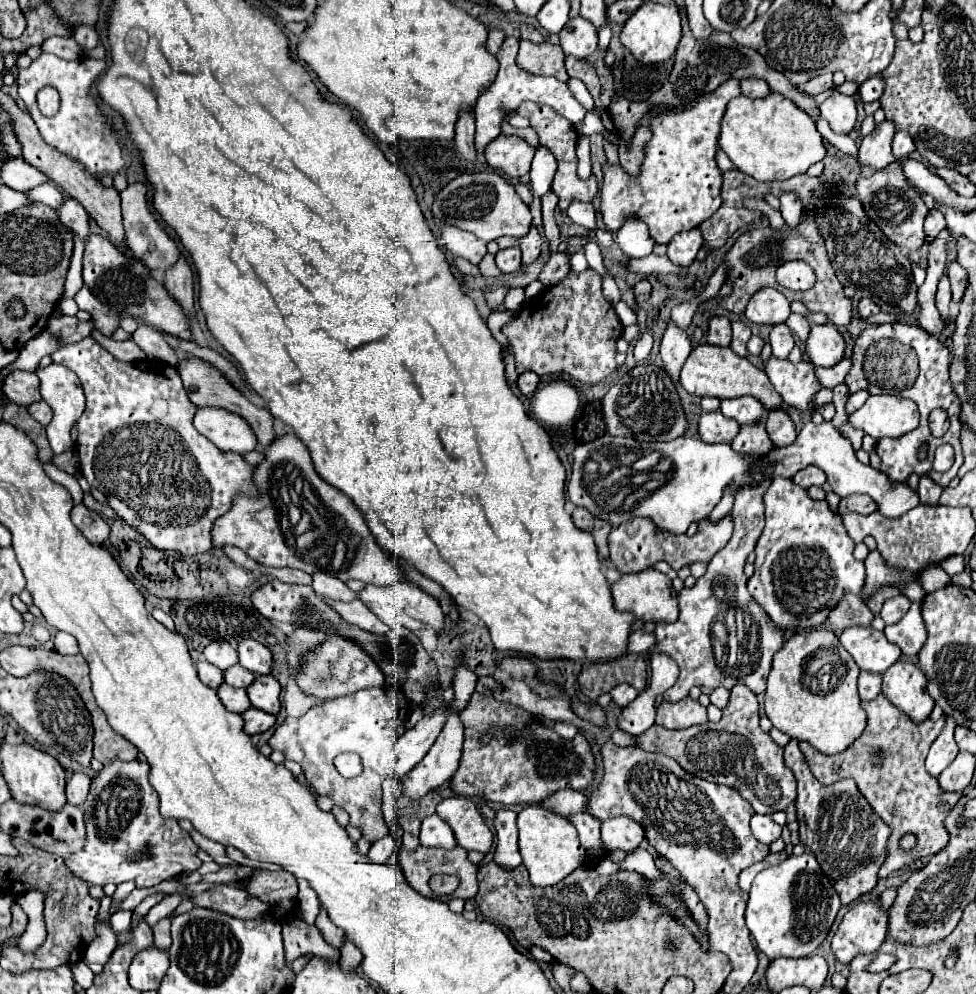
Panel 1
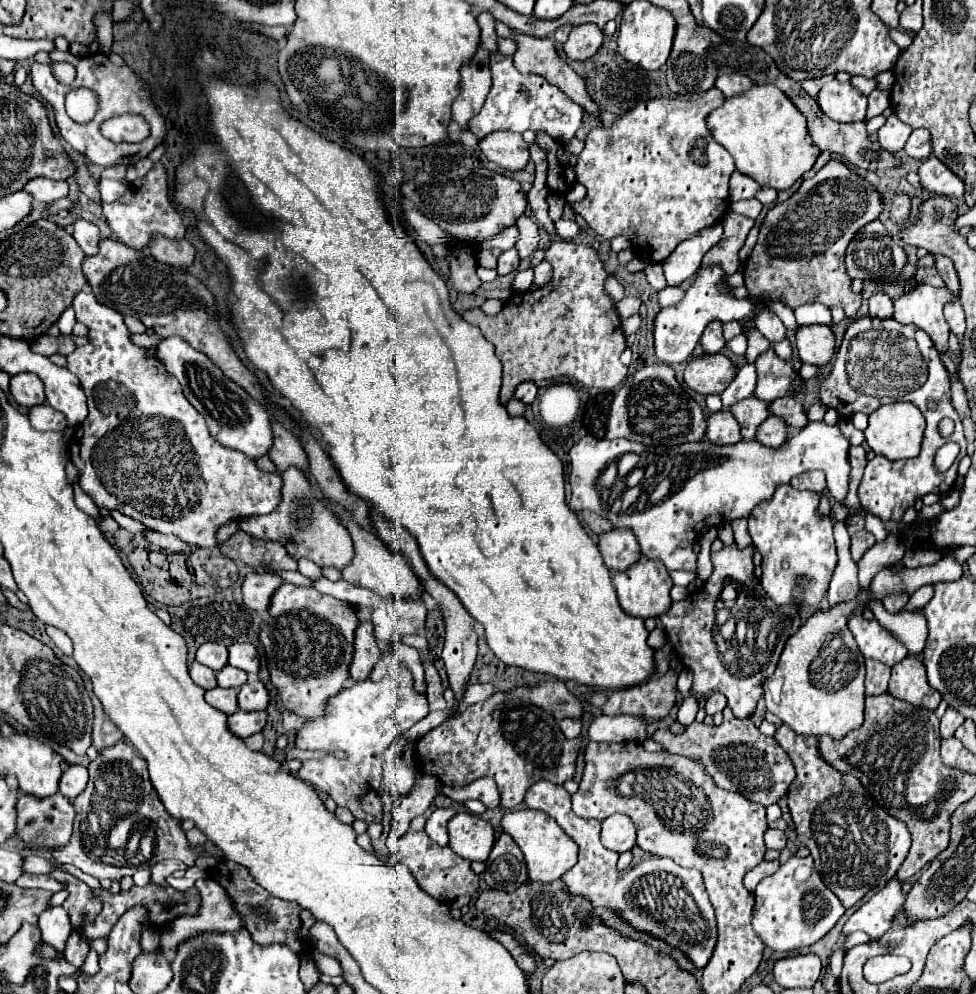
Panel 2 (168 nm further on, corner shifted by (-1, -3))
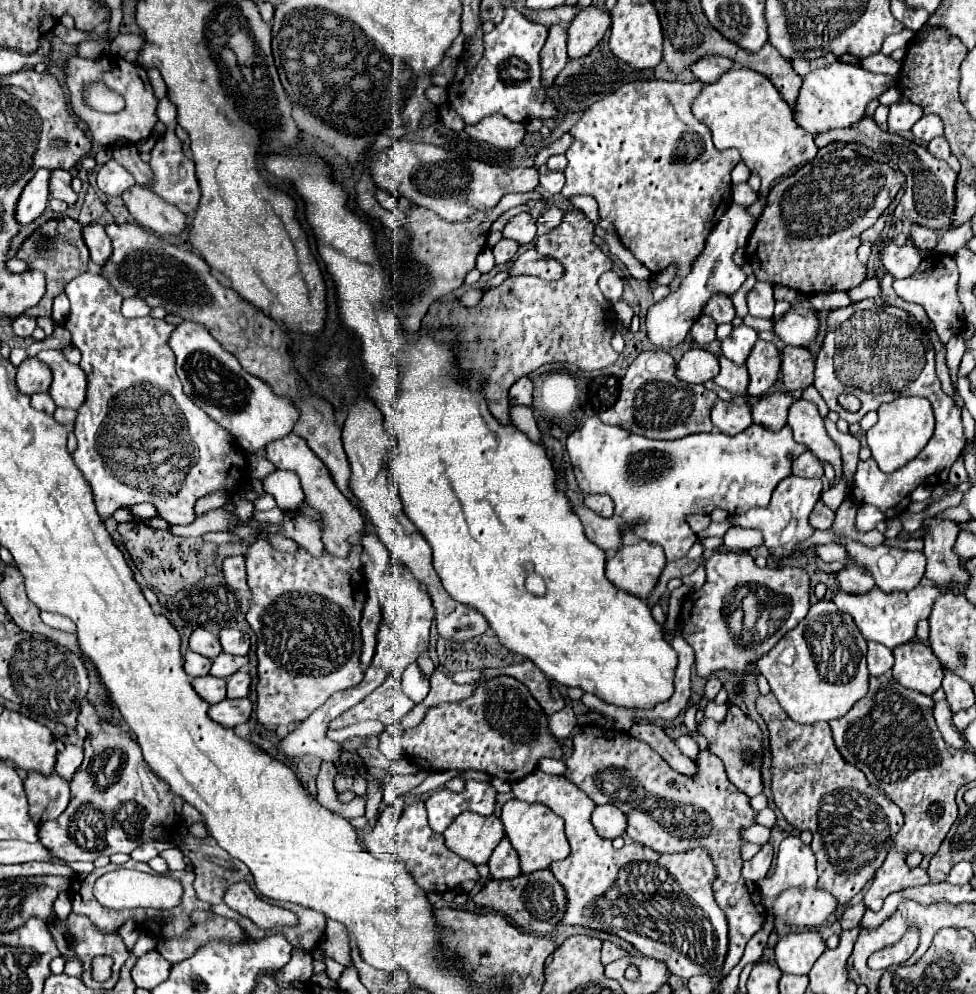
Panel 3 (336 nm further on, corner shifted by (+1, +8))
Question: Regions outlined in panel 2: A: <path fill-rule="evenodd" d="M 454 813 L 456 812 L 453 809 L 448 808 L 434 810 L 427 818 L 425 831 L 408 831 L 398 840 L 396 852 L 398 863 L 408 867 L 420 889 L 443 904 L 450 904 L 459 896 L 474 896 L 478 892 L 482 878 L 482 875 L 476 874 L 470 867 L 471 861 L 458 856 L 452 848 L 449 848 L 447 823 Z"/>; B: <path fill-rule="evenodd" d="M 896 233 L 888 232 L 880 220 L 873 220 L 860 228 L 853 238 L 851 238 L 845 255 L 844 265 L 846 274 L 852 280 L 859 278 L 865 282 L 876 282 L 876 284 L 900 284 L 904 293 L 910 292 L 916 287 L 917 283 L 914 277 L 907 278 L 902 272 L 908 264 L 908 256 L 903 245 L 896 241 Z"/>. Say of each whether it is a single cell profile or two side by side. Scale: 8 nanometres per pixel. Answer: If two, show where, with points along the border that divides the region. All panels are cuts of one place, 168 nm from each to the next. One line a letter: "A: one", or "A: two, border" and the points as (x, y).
A: two, border (425, 830), (425, 833), (436, 843), (448, 847)
B: one

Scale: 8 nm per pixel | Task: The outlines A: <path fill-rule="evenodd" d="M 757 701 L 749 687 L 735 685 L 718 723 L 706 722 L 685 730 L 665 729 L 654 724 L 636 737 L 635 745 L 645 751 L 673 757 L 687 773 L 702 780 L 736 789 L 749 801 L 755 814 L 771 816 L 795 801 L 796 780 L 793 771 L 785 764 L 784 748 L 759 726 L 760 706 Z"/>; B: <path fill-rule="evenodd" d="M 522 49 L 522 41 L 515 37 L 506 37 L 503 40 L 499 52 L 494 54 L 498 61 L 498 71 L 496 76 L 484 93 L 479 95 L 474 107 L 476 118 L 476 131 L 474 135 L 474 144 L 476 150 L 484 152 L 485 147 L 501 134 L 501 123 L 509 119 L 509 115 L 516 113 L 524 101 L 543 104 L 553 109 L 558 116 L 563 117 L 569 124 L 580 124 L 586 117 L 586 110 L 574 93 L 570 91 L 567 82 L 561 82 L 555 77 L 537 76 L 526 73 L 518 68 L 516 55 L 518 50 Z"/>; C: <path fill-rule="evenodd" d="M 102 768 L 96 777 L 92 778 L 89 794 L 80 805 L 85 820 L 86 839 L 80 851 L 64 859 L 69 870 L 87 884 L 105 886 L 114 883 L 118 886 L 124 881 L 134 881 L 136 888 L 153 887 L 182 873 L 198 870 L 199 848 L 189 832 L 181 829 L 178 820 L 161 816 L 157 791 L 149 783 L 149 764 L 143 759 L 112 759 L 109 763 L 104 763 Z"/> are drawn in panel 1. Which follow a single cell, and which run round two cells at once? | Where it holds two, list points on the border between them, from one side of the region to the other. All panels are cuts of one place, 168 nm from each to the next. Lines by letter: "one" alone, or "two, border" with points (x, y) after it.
A: one
B: one
C: one

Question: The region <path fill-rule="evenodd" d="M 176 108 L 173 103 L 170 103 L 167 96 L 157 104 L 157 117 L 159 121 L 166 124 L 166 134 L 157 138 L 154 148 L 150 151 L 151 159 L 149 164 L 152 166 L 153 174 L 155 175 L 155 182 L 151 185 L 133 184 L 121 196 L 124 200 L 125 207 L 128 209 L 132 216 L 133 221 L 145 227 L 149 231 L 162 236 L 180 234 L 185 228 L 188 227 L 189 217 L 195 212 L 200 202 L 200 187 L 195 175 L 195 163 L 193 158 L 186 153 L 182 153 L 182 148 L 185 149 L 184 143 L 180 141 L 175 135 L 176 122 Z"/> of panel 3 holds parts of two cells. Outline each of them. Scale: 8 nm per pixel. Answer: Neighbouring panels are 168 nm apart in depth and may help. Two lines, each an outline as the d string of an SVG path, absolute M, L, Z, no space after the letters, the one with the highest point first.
M167 96L157 104L157 117L159 121L166 124L166 134L157 138L154 148L150 151L151 159L149 164L152 166L155 182L147 185L156 196L166 200L167 203L173 204L181 213L190 217L197 209L200 202L200 187L195 175L195 163L193 158L186 153L182 153L182 148L185 149L184 143L175 135L176 108L173 103L170 103Z
M133 184L121 197L133 221L155 234L176 235L188 227L189 217L143 184Z

